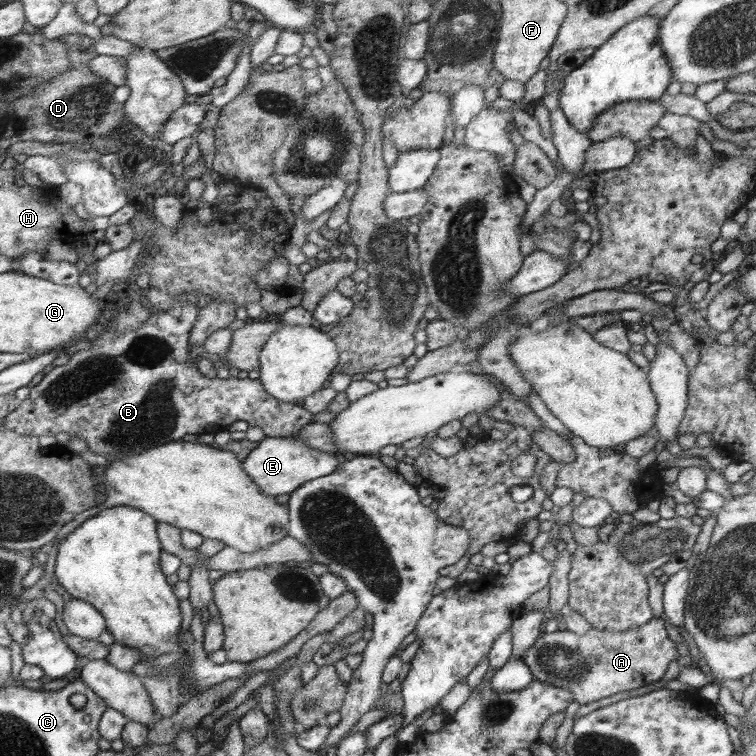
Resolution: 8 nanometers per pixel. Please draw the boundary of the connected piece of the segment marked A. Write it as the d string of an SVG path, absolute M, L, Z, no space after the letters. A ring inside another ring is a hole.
M656 617L630 631L607 631L592 627L583 635L568 629L542 632L534 646L523 655L523 662L530 668L535 682L570 690L575 695L575 701L582 705L618 692L636 690L646 682L655 683L664 676L674 658L678 659L676 644L670 640L664 620Z

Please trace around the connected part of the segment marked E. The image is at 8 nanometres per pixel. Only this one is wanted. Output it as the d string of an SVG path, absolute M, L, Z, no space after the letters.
M266 437L243 459L243 466L247 474L251 475L251 478L263 488L264 494L275 497L292 494L306 482L328 476L340 466L342 459L337 454L310 448L302 440L294 440L292 437Z

